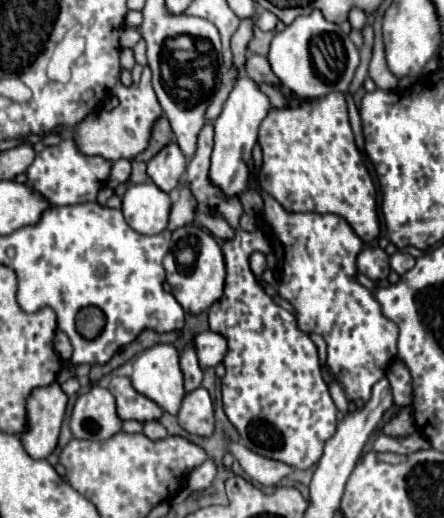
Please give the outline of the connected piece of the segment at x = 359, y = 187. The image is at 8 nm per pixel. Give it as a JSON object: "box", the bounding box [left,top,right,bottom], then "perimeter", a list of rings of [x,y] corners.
{"box":[260,93,380,241],"perimeter":[[[332,93],[332,95],[324,95],[324,99],[306,99],[302,101],[298,107],[282,107],[282,109],[272,109],[266,119],[262,121],[260,125],[260,145],[262,145],[262,169],[260,169],[260,187],[270,193],[288,213],[334,213],[334,215],[340,215],[344,217],[352,229],[356,231],[356,235],[362,239],[362,241],[372,241],[380,235],[380,219],[378,219],[378,213],[376,213],[376,189],[374,189],[374,183],[372,183],[372,177],[366,169],[366,165],[362,163],[362,157],[360,157],[360,151],[354,143],[354,133],[352,133],[352,127],[350,127],[350,119],[348,119],[348,109],[346,109],[346,99],[344,99],[344,93]]]}

